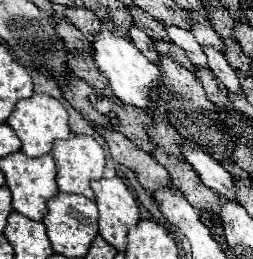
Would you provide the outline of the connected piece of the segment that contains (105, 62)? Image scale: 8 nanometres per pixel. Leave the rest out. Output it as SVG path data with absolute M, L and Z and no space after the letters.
M102 27L100 33L92 37L92 51L94 51L94 63L100 69L100 73L108 79L114 95L128 103L144 109L148 113L150 107L150 89L160 81L160 71L154 63L150 63L134 45L130 39L114 35L110 29Z

